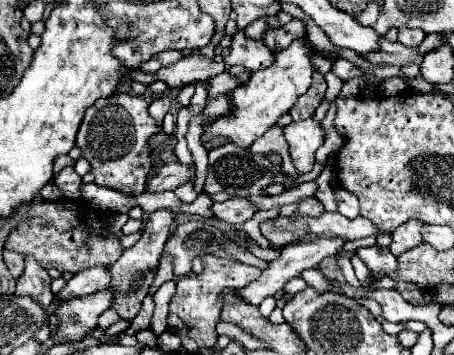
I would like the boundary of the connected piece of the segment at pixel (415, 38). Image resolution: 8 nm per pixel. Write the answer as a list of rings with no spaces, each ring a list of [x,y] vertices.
[[[399,27],[399,37],[397,41],[403,45],[419,45],[425,39],[425,33],[419,29],[411,29],[411,27]]]

